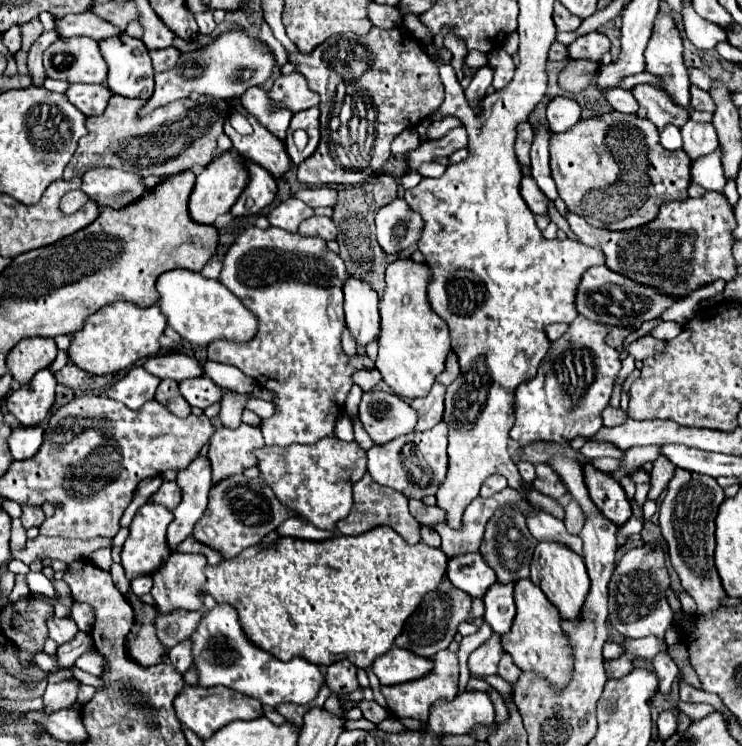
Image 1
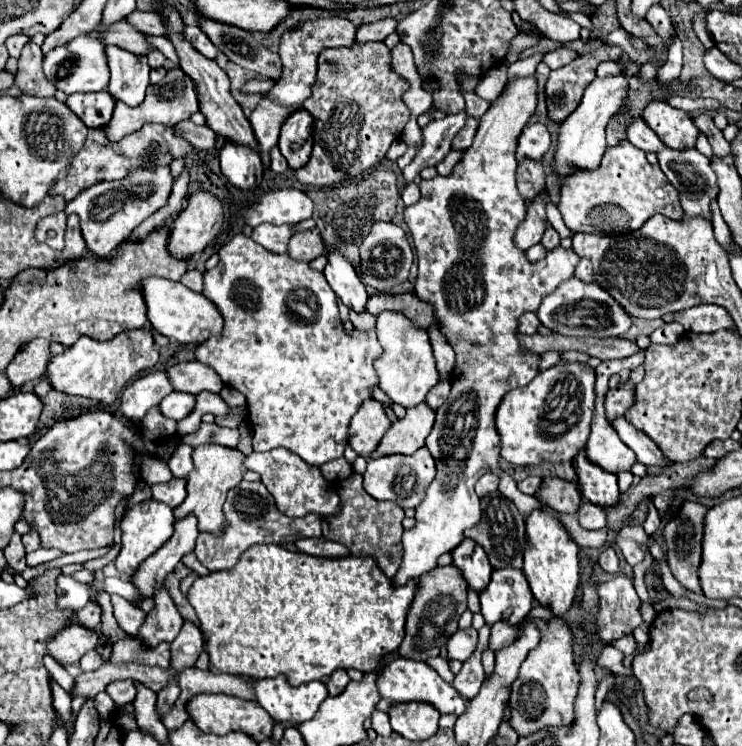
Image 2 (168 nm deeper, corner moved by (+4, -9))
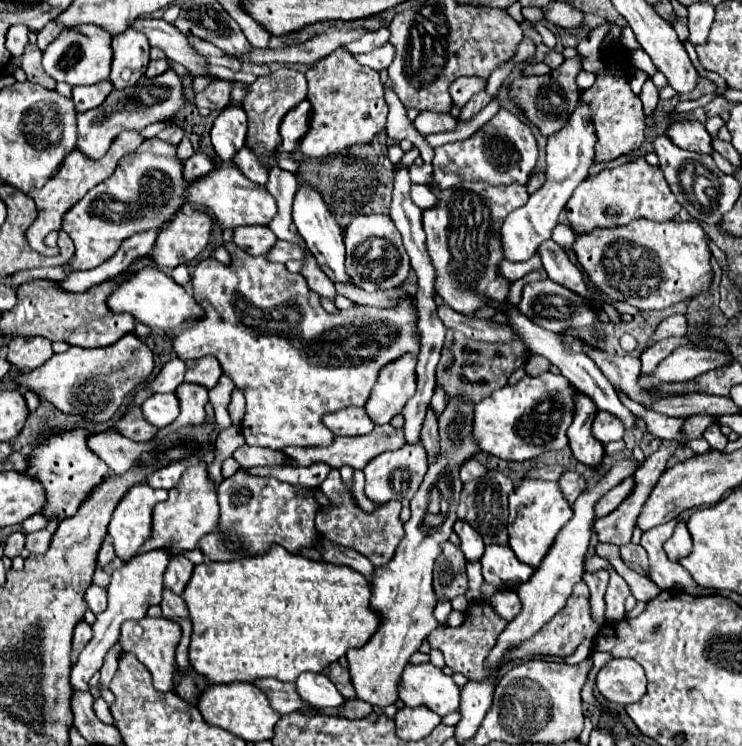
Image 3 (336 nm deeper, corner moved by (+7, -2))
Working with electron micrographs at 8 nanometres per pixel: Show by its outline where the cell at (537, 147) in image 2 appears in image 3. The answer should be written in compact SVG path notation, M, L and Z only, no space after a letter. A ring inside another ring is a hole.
M501 108L479 132L471 138L445 144L435 148L433 176L437 186L451 188L461 184L461 180L483 180L489 184L525 184L537 164L537 140L531 128L521 122L515 114Z

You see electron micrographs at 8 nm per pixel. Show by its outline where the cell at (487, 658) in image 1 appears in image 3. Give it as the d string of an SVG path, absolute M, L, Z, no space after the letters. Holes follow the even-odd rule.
M503 590L503 592L497 592L493 594L491 598L487 598L487 602L491 604L491 608L505 620L505 622L511 622L519 610L521 610L521 602L515 594L515 590Z

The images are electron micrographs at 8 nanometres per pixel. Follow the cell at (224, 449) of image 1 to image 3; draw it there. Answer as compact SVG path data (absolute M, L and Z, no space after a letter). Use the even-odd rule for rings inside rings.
M205 462L191 464L183 472L177 488L173 488L169 492L169 498L165 502L159 502L159 506L155 506L155 510L153 510L155 534L153 534L151 542L147 542L147 546L143 546L143 550L139 550L139 552L149 552L155 548L171 548L171 554L175 556L181 550L193 550L203 536L207 536L219 528L217 484L209 476L207 468L209 466Z

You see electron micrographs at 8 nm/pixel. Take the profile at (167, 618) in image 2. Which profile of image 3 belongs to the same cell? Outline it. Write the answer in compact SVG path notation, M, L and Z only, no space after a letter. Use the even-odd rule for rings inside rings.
M163 616L149 618L135 622L125 622L121 628L121 648L125 652L131 652L137 656L139 662L147 666L147 670L153 676L153 686L161 692L169 692L173 688L173 672L175 672L175 648L181 638L181 626L173 620L167 620Z

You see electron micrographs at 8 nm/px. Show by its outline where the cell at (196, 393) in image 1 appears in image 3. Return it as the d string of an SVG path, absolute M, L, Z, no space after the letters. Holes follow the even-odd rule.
M175 392L153 394L141 404L143 416L157 428L171 424L179 416L179 398Z

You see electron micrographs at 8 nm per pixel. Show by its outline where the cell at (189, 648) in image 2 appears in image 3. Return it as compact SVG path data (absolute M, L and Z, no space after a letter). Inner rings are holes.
M169 590L163 592L163 600L161 600L161 610L165 618L189 618L187 612L187 604L181 596L171 594Z

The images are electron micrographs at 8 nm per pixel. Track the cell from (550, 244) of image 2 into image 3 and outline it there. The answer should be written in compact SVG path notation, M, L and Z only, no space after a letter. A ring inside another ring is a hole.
M547 240L539 246L539 254L543 260L543 268L547 270L547 276L567 288L577 290L577 294L589 294L589 290L583 284L583 274L579 272L577 266L573 266L567 258L567 254L563 252L563 248L553 242Z

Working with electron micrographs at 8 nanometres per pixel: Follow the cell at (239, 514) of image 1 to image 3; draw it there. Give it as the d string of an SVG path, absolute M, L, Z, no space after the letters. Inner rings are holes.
M243 468L229 478L223 478L217 490L221 506L219 530L215 530L215 534L207 534L207 538L199 542L201 552L209 560L239 560L263 554L271 544L283 544L285 550L295 554L303 546L313 546L313 538L317 538L315 514L319 506L315 498L295 494L295 490L301 490L301 486L281 482L271 476L251 476Z

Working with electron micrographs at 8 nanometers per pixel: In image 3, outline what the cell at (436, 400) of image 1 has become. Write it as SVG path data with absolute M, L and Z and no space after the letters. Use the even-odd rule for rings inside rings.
M391 424L375 426L371 434L359 436L359 438L335 438L335 442L327 448L283 448L283 452L291 458L291 466L309 466L315 462L327 462L331 468L341 468L343 464L351 468L365 468L367 462L371 462L375 456L387 452L387 450L397 450L399 446L405 446L405 432L403 428L393 428Z

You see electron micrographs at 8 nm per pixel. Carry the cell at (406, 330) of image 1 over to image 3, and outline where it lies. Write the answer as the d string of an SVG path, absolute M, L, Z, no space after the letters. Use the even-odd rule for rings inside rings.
M407 352L379 370L379 380L365 404L365 410L375 424L391 422L391 418L399 414L405 402L415 394L415 366L417 354Z

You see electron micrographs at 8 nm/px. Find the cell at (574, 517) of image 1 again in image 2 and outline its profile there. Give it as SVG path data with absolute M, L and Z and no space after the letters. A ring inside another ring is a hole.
M582 503L580 511L578 511L578 521L584 529L604 529L606 527L606 513L598 505Z

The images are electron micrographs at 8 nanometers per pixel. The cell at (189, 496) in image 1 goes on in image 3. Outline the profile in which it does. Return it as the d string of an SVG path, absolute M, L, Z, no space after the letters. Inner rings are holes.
M151 550L145 554L137 554L131 562L123 564L119 570L113 572L111 584L109 584L109 606L105 612L96 615L93 624L93 638L89 644L83 648L79 654L77 664L71 670L71 686L73 690L87 690L89 678L103 666L103 660L107 652L119 642L121 638L121 624L125 620L141 620L147 614L147 608L153 604L161 602L161 592L163 592L163 570L167 568L171 554L165 550Z

